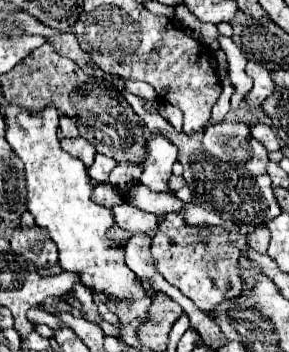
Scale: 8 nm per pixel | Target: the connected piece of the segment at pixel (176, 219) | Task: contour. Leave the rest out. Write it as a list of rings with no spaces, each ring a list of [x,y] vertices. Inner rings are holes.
[[[166,215],[166,219],[160,221],[158,233],[152,239],[152,257],[158,273],[168,283],[178,287],[202,311],[212,313],[212,309],[222,299],[232,299],[242,291],[242,279],[238,273],[240,251],[230,245],[230,241],[226,239],[226,231],[212,231],[208,243],[204,243],[198,233],[200,231],[186,225],[180,215]]]

